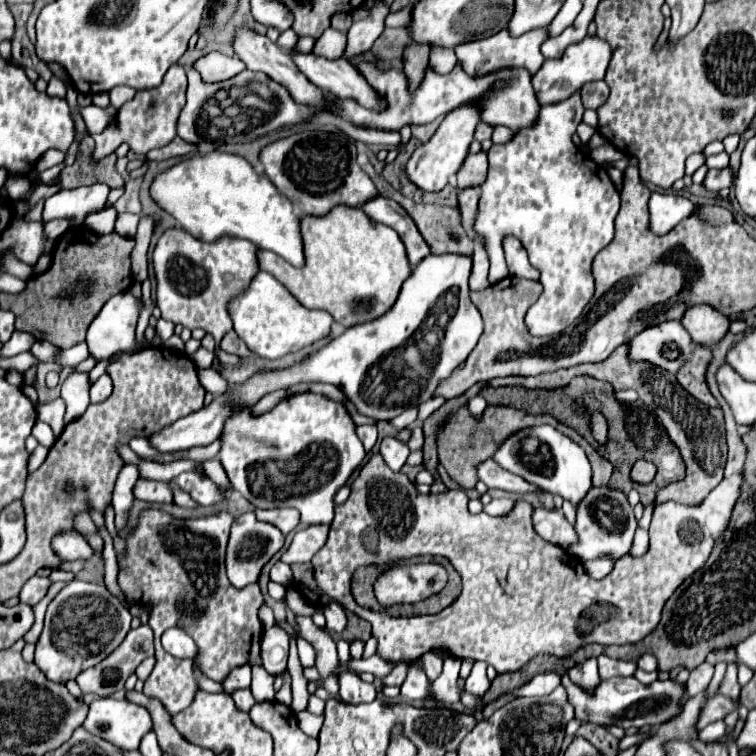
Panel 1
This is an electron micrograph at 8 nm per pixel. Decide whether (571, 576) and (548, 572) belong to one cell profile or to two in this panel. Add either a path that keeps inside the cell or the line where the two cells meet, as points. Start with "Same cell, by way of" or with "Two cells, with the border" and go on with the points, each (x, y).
Same cell, by way of (560, 569)

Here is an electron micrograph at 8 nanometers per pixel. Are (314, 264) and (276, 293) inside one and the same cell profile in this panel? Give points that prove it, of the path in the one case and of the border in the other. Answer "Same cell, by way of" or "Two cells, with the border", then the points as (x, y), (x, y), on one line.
Two cells, with the border (260, 271), (268, 272), (271, 276), (274, 276), (303, 306), (310, 309), (324, 310), (331, 314), (335, 325)

